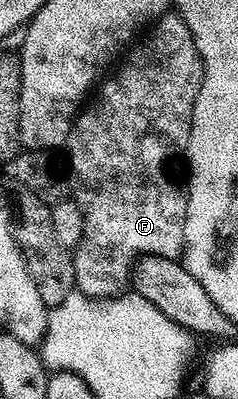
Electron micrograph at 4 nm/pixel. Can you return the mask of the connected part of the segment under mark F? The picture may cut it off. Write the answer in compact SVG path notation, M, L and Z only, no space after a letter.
M162 17L129 50L122 63L118 74L106 82L103 80L102 90L100 85L89 104L75 117L64 146L72 197L84 211L84 235L72 253L74 284L77 292L91 299L114 299L125 294L131 288L132 274L141 258L178 259L183 256L186 247L184 223L188 199L183 182L181 185L174 178L174 164L177 161L179 164L188 147L192 111L196 107L196 95L200 95L204 75L192 31L188 31L182 17Z

